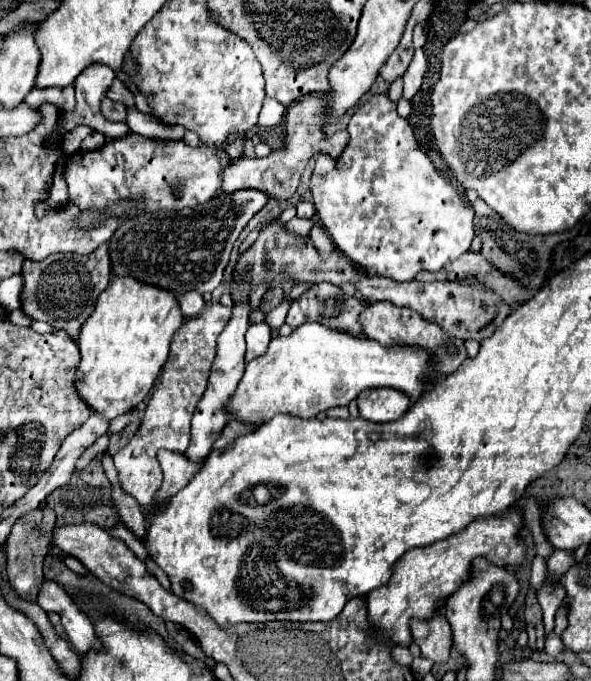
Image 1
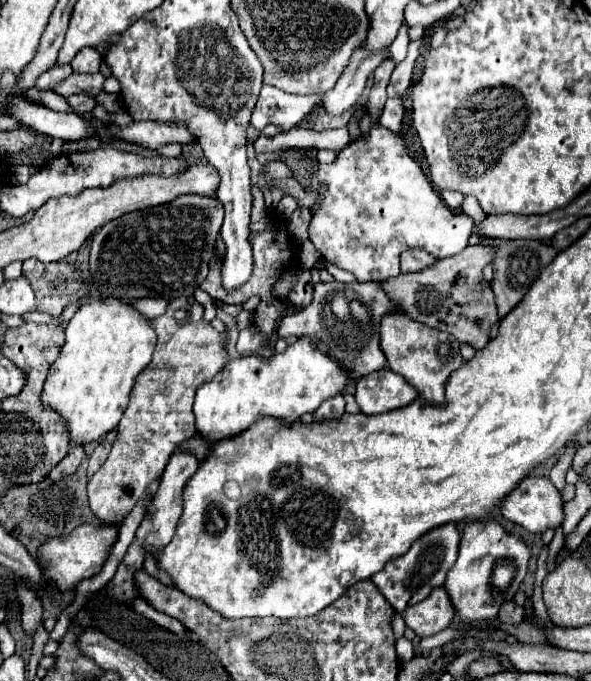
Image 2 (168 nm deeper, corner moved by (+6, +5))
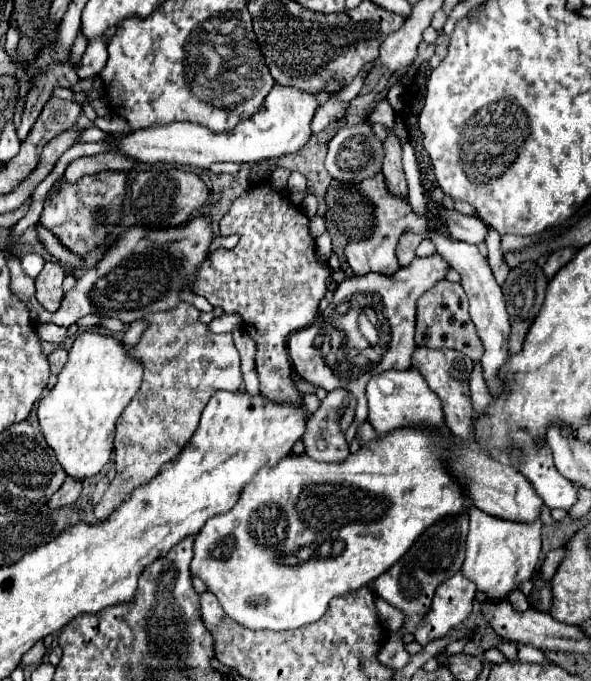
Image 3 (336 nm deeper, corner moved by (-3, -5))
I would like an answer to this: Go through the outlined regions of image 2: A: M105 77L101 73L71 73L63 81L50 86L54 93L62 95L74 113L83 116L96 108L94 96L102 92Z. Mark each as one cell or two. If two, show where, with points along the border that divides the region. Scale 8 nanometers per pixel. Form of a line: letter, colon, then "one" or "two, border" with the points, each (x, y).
A: two, border (93, 96), (91, 94), (74, 93), (66, 98)

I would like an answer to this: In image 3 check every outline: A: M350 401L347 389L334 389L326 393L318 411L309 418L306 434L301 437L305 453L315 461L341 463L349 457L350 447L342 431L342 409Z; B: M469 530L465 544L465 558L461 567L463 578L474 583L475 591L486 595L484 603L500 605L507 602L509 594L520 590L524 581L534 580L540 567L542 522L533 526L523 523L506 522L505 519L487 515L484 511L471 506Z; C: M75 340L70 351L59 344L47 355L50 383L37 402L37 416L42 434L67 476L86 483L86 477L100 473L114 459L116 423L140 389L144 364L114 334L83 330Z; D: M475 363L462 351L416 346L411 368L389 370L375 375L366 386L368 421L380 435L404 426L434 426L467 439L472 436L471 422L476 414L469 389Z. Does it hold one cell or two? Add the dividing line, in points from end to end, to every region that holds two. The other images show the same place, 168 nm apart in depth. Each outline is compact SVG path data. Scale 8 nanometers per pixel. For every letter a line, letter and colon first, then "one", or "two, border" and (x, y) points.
A: one
B: one
C: two, border (69, 351), (55, 383), (45, 393)
D: two, border (411, 368), (414, 368), (419, 373), (427, 386), (439, 399), (444, 428)

